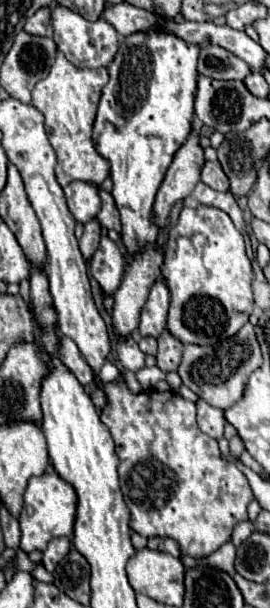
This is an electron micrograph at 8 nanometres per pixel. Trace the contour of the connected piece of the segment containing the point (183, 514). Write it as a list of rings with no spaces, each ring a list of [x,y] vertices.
[[[124,380],[110,382],[104,390],[108,396],[108,406],[100,412],[100,420],[108,426],[120,458],[118,474],[124,502],[132,514],[130,528],[146,538],[170,536],[180,544],[182,554],[194,558],[210,556],[230,540],[234,526],[248,518],[246,508],[254,494],[246,476],[232,462],[224,460],[218,442],[198,428],[194,402],[184,400],[176,392],[148,390],[132,394]]]

